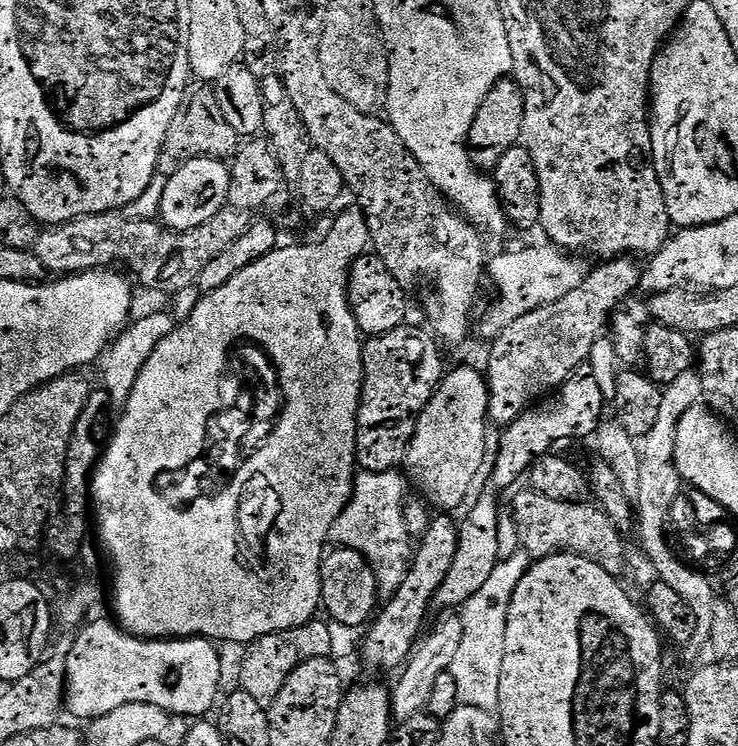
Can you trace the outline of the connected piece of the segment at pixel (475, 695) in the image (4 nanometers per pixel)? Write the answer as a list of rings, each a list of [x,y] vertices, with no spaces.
[[[523,550],[516,552],[513,557],[501,560],[494,574],[490,574],[490,579],[482,585],[482,590],[478,590],[478,594],[474,594],[462,605],[459,613],[462,642],[458,645],[458,655],[450,669],[454,674],[454,682],[458,682],[461,705],[485,710],[499,709],[498,686],[502,676],[502,658],[506,654],[506,626],[510,602],[518,582],[533,563],[533,557]]]

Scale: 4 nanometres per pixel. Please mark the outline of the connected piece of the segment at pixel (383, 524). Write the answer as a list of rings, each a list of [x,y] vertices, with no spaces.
[[[396,470],[357,473],[350,499],[335,519],[329,535],[331,543],[364,556],[375,576],[377,597],[384,602],[391,600],[403,582],[414,555],[412,538],[408,534],[404,518],[406,486],[408,488],[405,477]]]

